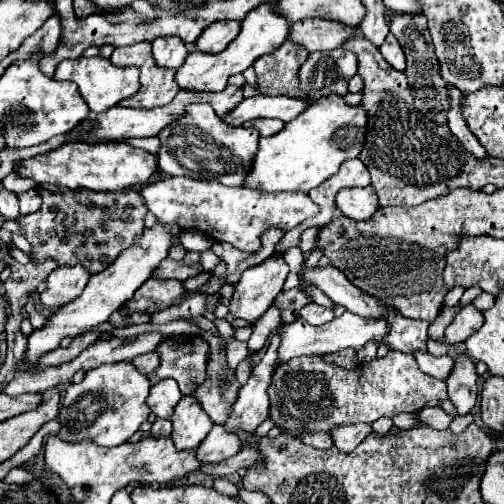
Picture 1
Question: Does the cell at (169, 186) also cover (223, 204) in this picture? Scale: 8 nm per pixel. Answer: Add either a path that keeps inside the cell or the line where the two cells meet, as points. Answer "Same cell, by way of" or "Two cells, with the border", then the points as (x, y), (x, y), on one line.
Same cell, by way of (171, 194), (222, 192)

